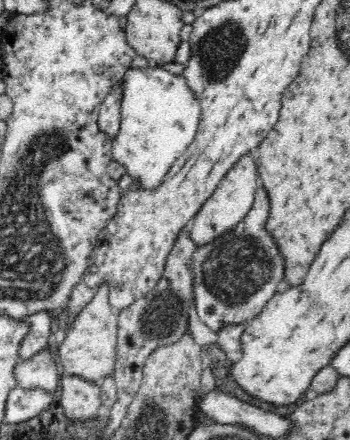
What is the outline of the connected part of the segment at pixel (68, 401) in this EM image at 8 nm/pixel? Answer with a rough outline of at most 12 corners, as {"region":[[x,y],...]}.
{"region":[[64,374],[59,404],[68,418],[102,413],[100,383]]}

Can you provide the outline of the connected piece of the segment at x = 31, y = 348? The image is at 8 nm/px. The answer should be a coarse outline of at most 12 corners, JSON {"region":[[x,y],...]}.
{"region":[[54,314],[23,318],[30,326],[18,354],[28,360],[53,340]]}

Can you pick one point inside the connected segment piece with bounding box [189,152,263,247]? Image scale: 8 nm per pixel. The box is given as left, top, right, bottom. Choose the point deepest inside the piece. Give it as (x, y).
(229, 203)

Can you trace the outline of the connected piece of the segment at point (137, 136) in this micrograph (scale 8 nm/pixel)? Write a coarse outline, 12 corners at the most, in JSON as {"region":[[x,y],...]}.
{"region":[[154,65],[125,73],[113,160],[155,190],[196,136],[198,96]]}

